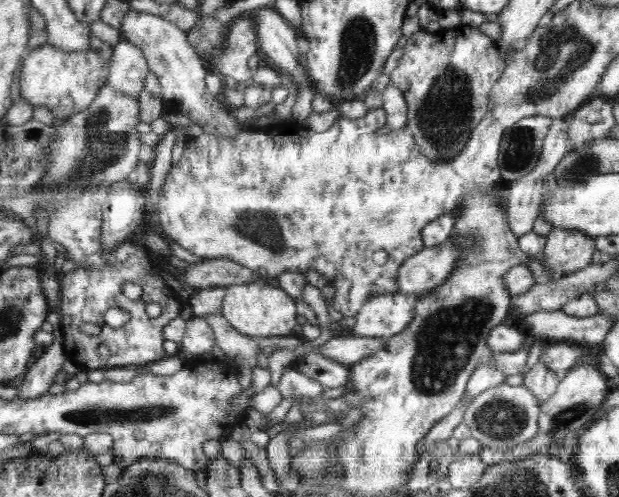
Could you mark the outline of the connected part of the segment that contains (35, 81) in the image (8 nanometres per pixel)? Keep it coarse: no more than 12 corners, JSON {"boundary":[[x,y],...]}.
{"boundary":[[114,46],[22,60],[20,98],[54,118],[85,110],[107,83]]}

